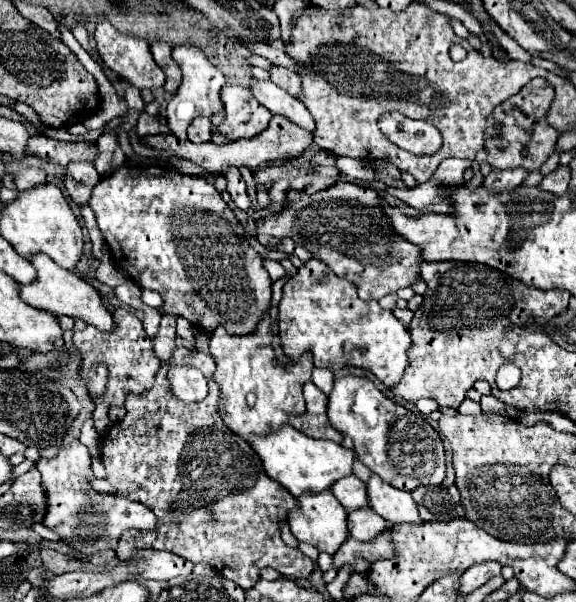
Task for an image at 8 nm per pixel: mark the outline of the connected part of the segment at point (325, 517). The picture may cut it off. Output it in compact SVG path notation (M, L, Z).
M330 489L320 491L320 493L304 493L296 501L298 501L298 507L288 513L288 525L292 529L292 535L298 541L312 543L314 547L318 547L318 551L326 551L326 553L334 555L348 537L346 509L338 503L338 499L332 495Z

